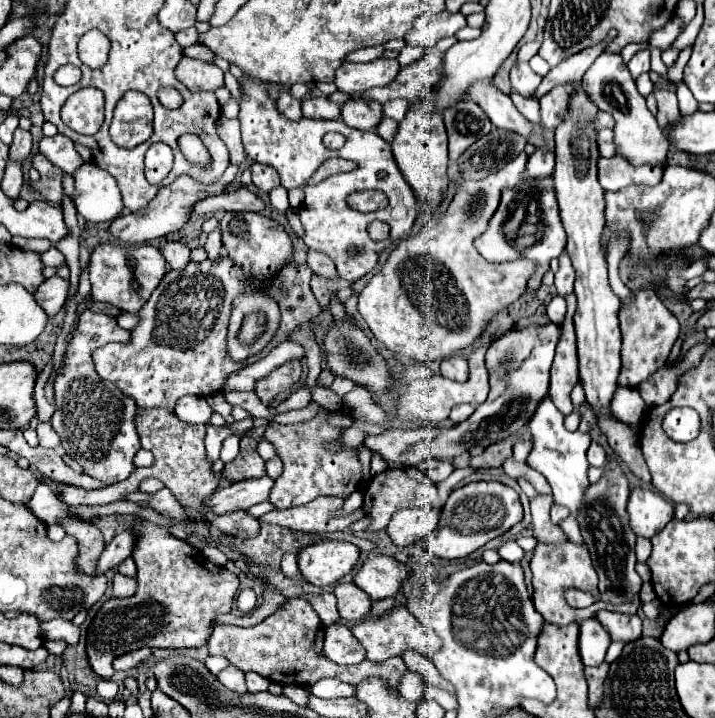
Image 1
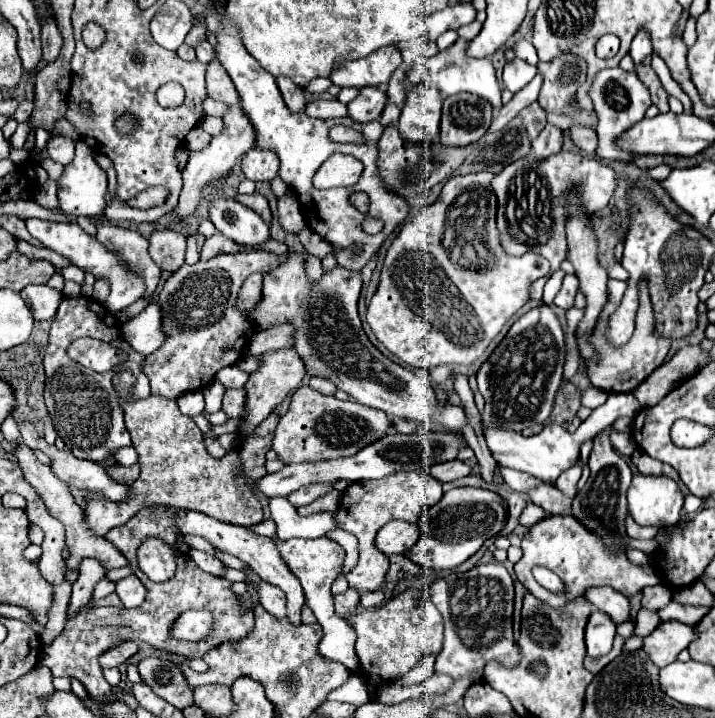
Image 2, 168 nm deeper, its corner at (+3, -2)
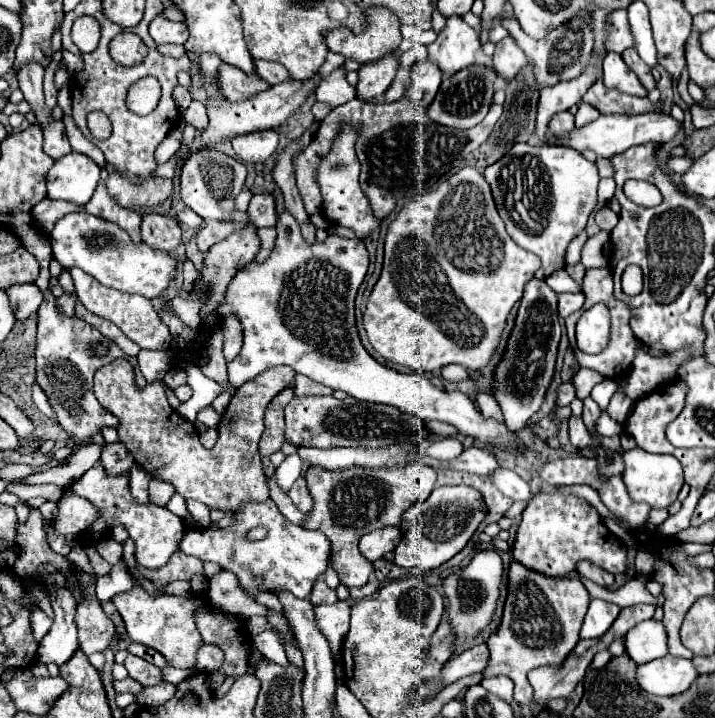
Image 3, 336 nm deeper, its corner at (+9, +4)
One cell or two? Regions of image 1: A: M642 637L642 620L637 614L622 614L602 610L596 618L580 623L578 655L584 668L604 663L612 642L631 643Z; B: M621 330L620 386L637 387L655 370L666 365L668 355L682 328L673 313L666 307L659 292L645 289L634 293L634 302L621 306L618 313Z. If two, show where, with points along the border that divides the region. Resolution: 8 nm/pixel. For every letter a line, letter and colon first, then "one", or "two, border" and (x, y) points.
A: two, border (596, 618), (605, 630), (612, 641)
B: one

